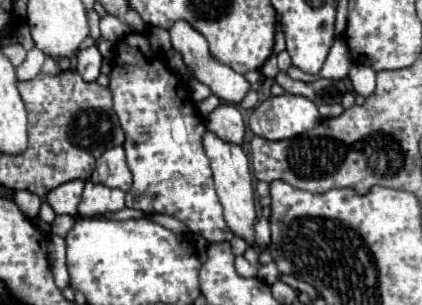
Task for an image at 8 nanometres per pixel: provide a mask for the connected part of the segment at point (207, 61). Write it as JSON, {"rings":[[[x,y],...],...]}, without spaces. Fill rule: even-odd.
{"rings":[[[183,20],[175,22],[175,24],[171,26],[169,34],[171,34],[171,46],[183,56],[183,60],[185,60],[185,64],[189,66],[191,74],[193,74],[199,82],[203,82],[205,86],[209,86],[211,92],[213,92],[217,98],[221,98],[221,100],[225,100],[225,102],[229,102],[229,104],[239,104],[247,92],[255,90],[255,86],[249,84],[243,74],[237,74],[237,72],[231,70],[229,66],[225,66],[225,64],[221,64],[221,62],[215,62],[215,58],[211,58],[211,54],[209,54],[209,50],[207,50],[207,40],[205,40],[189,22],[183,22]]]}

